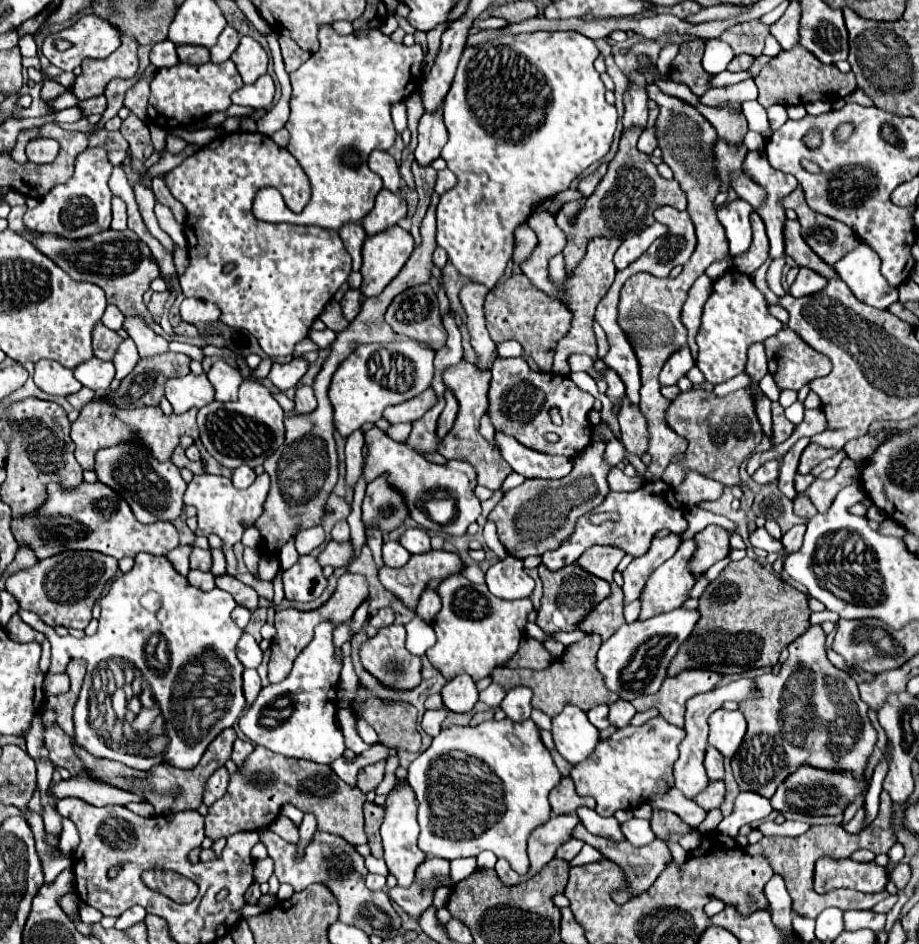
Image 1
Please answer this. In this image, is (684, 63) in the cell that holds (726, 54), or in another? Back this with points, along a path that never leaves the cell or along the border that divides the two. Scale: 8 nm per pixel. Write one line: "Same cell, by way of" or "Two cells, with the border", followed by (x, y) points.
Two cells, with the border (705, 40), (705, 53), (702, 59), (702, 65), (708, 73), (711, 73), (715, 76)

